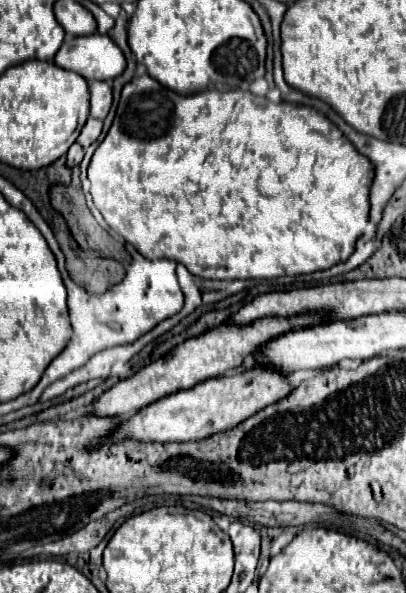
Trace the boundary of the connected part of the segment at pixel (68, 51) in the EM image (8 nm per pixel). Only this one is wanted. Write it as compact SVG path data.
M90 34L66 38L56 52L54 62L60 68L74 70L86 80L114 80L126 70L122 50L108 34Z

